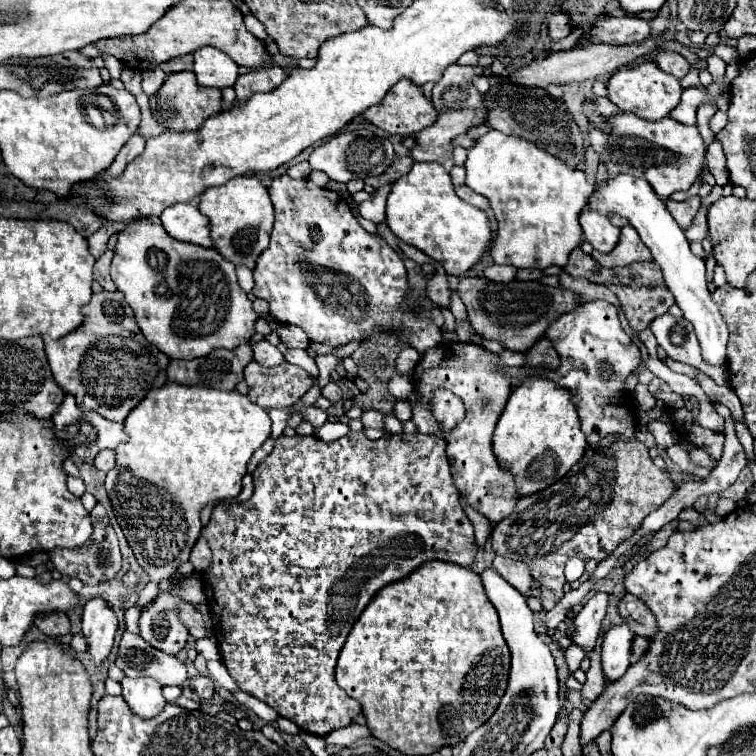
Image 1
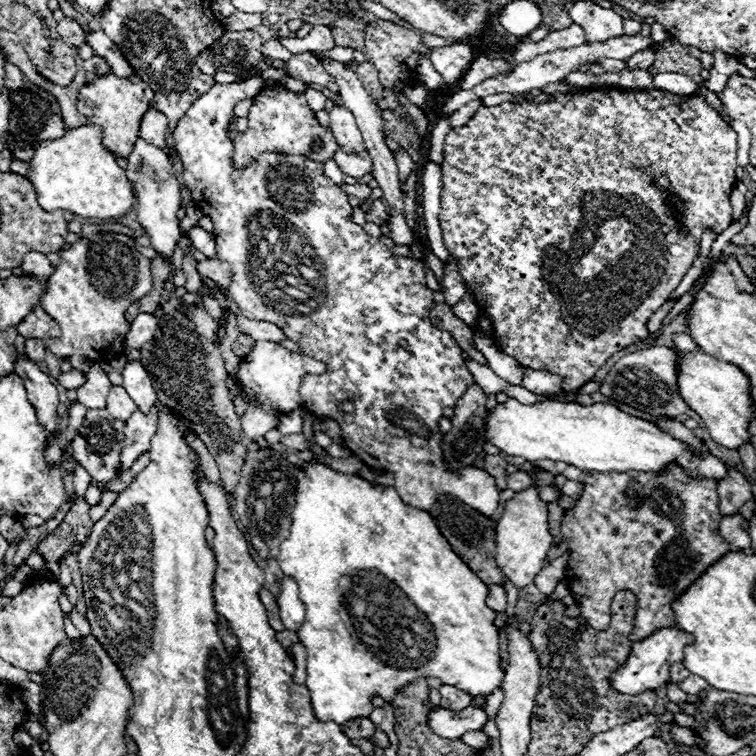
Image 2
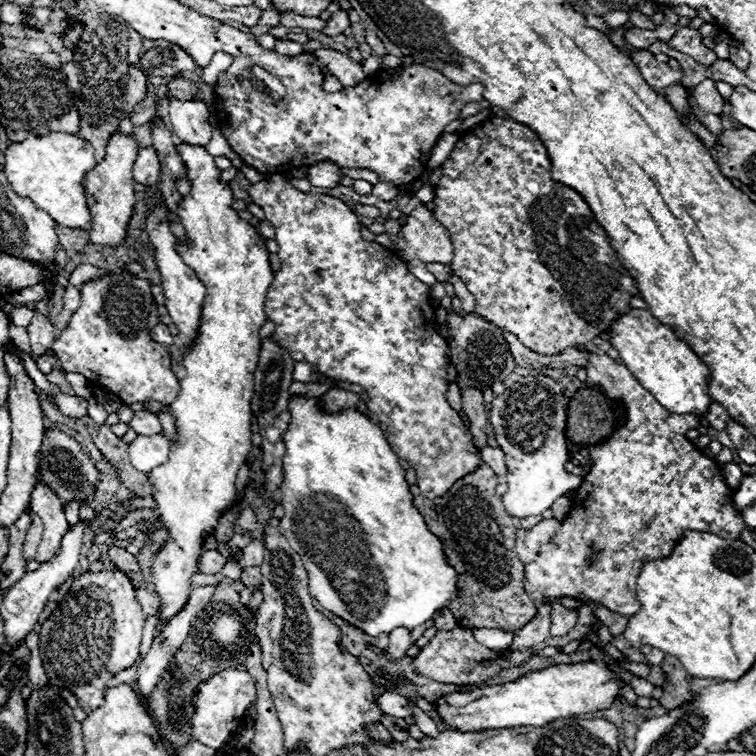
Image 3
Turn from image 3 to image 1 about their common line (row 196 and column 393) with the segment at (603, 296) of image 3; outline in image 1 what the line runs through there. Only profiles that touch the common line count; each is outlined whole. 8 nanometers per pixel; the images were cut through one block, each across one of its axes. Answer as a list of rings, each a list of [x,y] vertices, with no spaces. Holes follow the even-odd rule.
[[[350,432],[340,440],[334,440],[330,444],[322,442],[316,436],[280,436],[274,442],[274,450],[270,456],[266,456],[258,468],[252,474],[254,478],[254,494],[250,500],[240,504],[218,504],[212,510],[210,524],[202,530],[202,536],[208,540],[212,548],[212,562],[208,570],[202,572],[204,580],[204,592],[208,600],[208,608],[214,620],[214,636],[220,646],[222,662],[228,668],[230,676],[236,680],[236,684],[248,692],[250,696],[266,702],[272,706],[282,718],[292,720],[302,732],[314,734],[314,736],[326,736],[336,728],[344,728],[352,722],[356,714],[360,714],[360,704],[350,698],[334,680],[334,666],[338,660],[338,654],[354,626],[354,622],[360,618],[362,610],[370,604],[372,596],[396,582],[412,574],[418,566],[430,562],[430,560],[442,560],[452,562],[458,566],[470,566],[476,558],[478,546],[474,542],[474,528],[468,520],[468,516],[462,510],[460,494],[452,482],[450,464],[446,458],[446,446],[444,440],[438,436],[424,436],[424,434],[388,434],[380,440],[366,438],[364,432]]]

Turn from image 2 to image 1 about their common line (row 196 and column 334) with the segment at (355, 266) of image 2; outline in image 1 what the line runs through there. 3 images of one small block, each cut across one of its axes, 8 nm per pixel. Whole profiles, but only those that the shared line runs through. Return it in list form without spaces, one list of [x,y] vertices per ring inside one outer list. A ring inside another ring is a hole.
[[[286,174],[274,178],[268,192],[274,204],[276,220],[270,246],[258,256],[254,270],[256,284],[252,292],[256,298],[262,298],[270,304],[270,316],[278,324],[300,326],[308,334],[310,342],[320,342],[334,348],[352,340],[364,342],[378,332],[402,332],[402,340],[416,348],[420,356],[426,350],[440,346],[440,328],[430,318],[418,316],[414,312],[410,284],[400,256],[384,242],[382,236],[368,234],[352,216],[348,204],[340,200],[336,192],[318,188],[310,180],[294,180]]]

